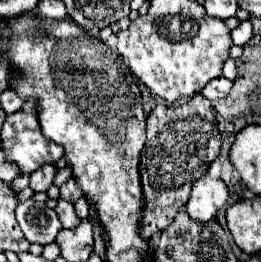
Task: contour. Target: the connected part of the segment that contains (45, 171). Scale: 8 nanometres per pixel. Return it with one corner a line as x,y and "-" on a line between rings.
48,163
48,165
40,167
38,171
32,173
32,177
30,177
30,187
32,187
34,191
48,191
48,187
52,185
52,179
54,179
56,171
58,171
58,169
56,169
54,163

